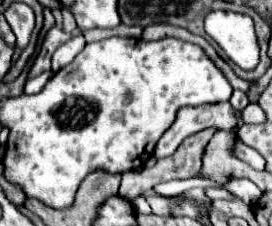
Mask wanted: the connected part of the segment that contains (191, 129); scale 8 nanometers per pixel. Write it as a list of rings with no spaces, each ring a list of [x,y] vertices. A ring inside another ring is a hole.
[[[229,102],[223,104],[205,104],[199,108],[183,108],[179,112],[175,124],[159,138],[155,146],[155,158],[165,158],[171,156],[177,146],[191,134],[205,130],[205,128],[217,128],[217,130],[231,130],[235,132],[241,128],[243,120],[237,110]]]

